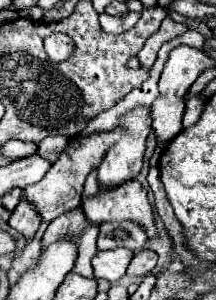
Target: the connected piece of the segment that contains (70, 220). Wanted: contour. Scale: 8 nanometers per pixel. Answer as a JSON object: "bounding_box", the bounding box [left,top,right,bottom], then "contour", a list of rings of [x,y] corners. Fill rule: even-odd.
{"bounding_box":[43,206,99,278],"contour":[[[77,206],[73,210],[67,210],[63,214],[59,214],[49,226],[47,232],[43,236],[43,246],[51,244],[53,238],[59,236],[69,236],[75,238],[77,246],[79,246],[79,256],[75,262],[73,272],[85,276],[85,278],[93,278],[93,268],[91,268],[91,258],[97,252],[97,234],[99,234],[99,226],[87,222],[83,210]]]}

